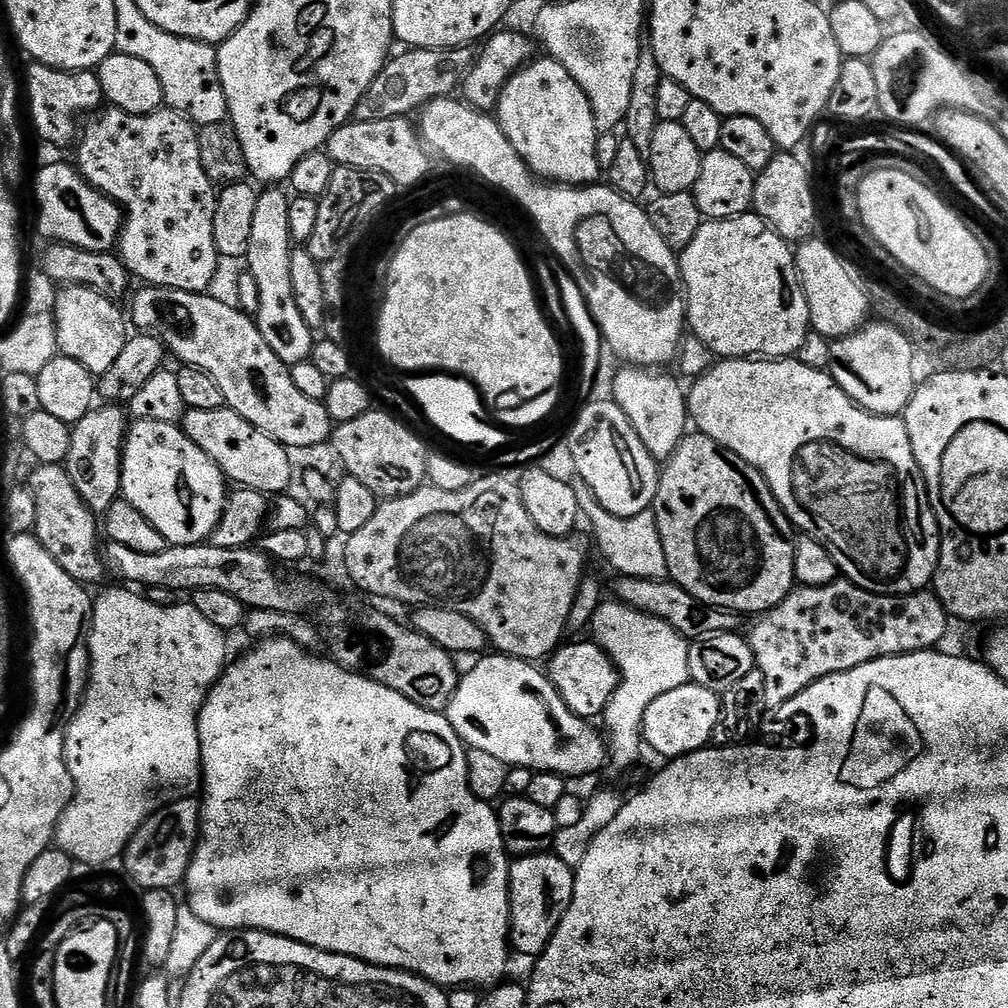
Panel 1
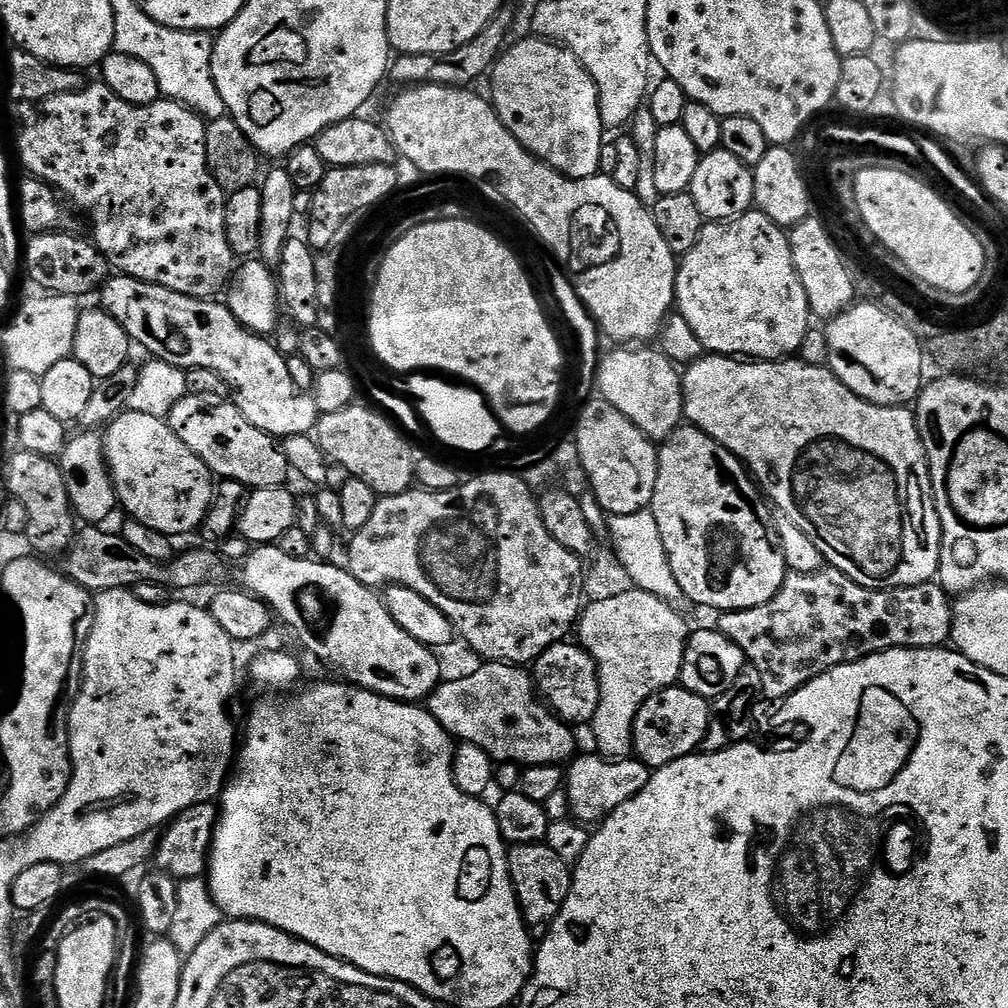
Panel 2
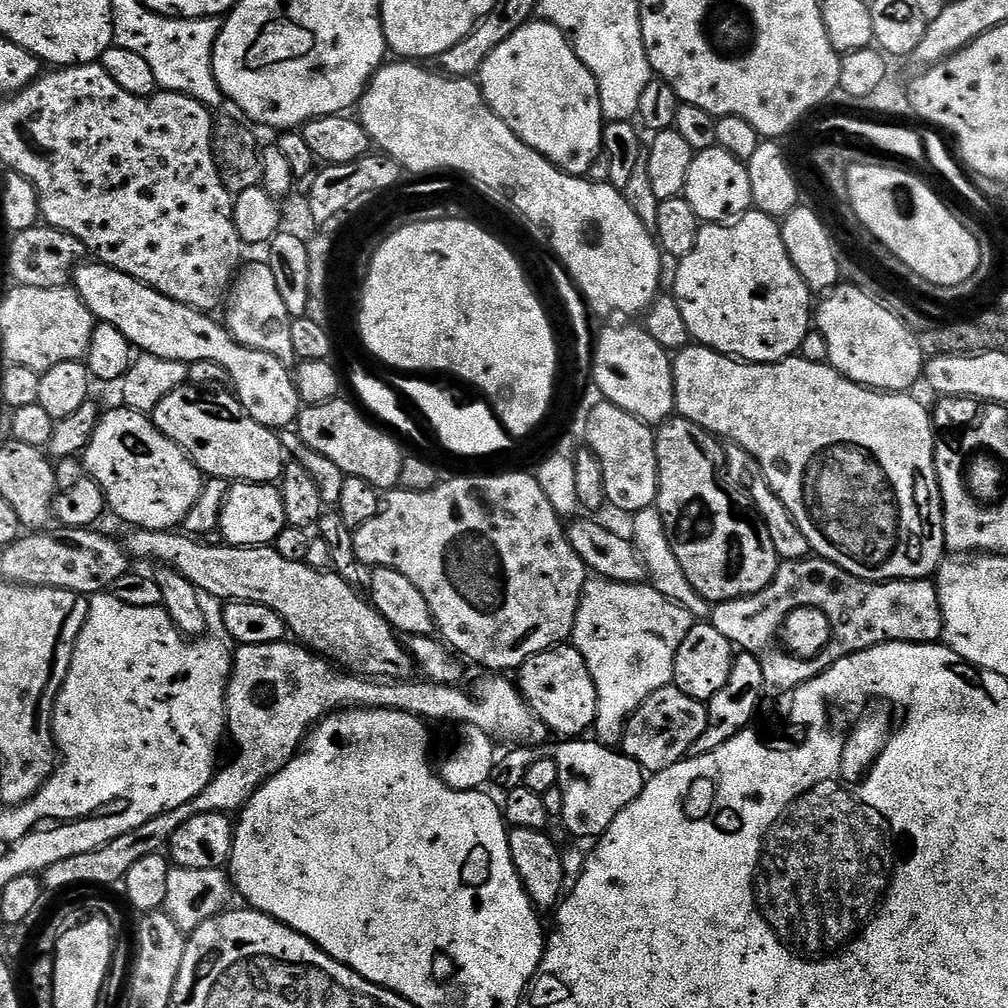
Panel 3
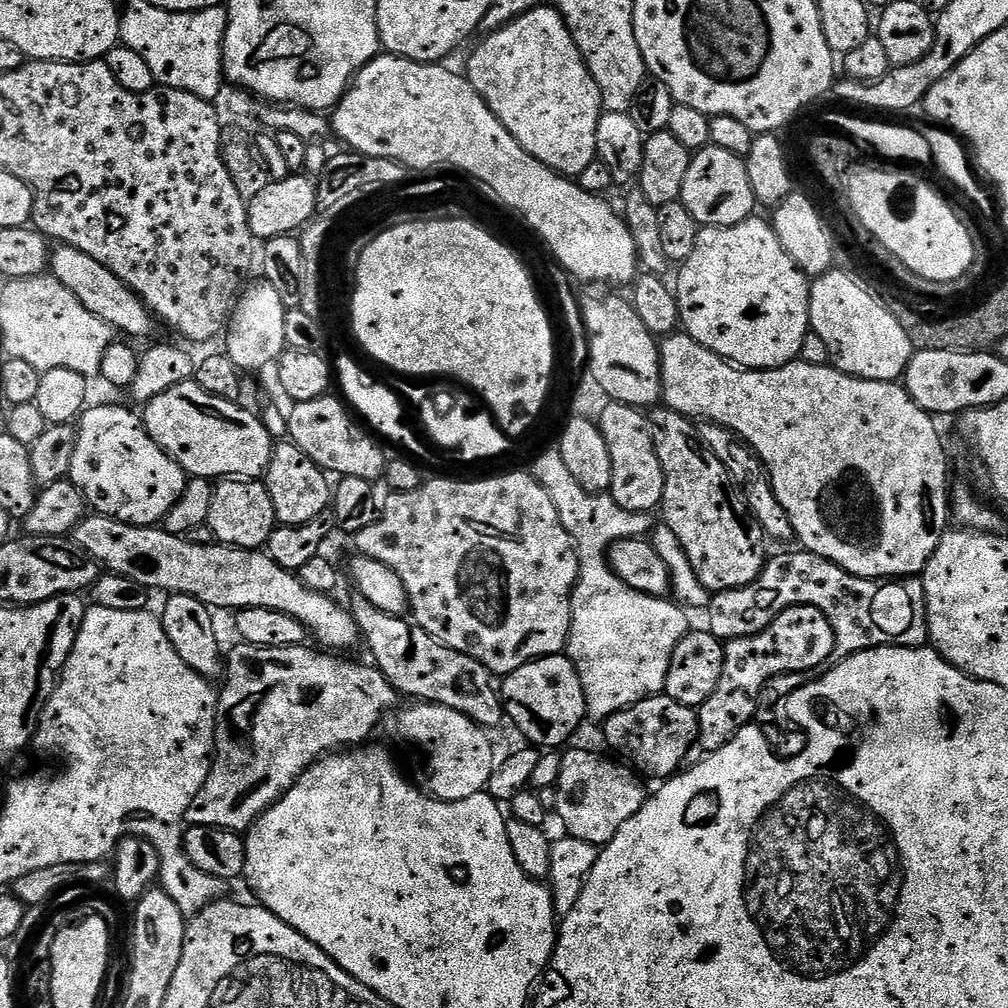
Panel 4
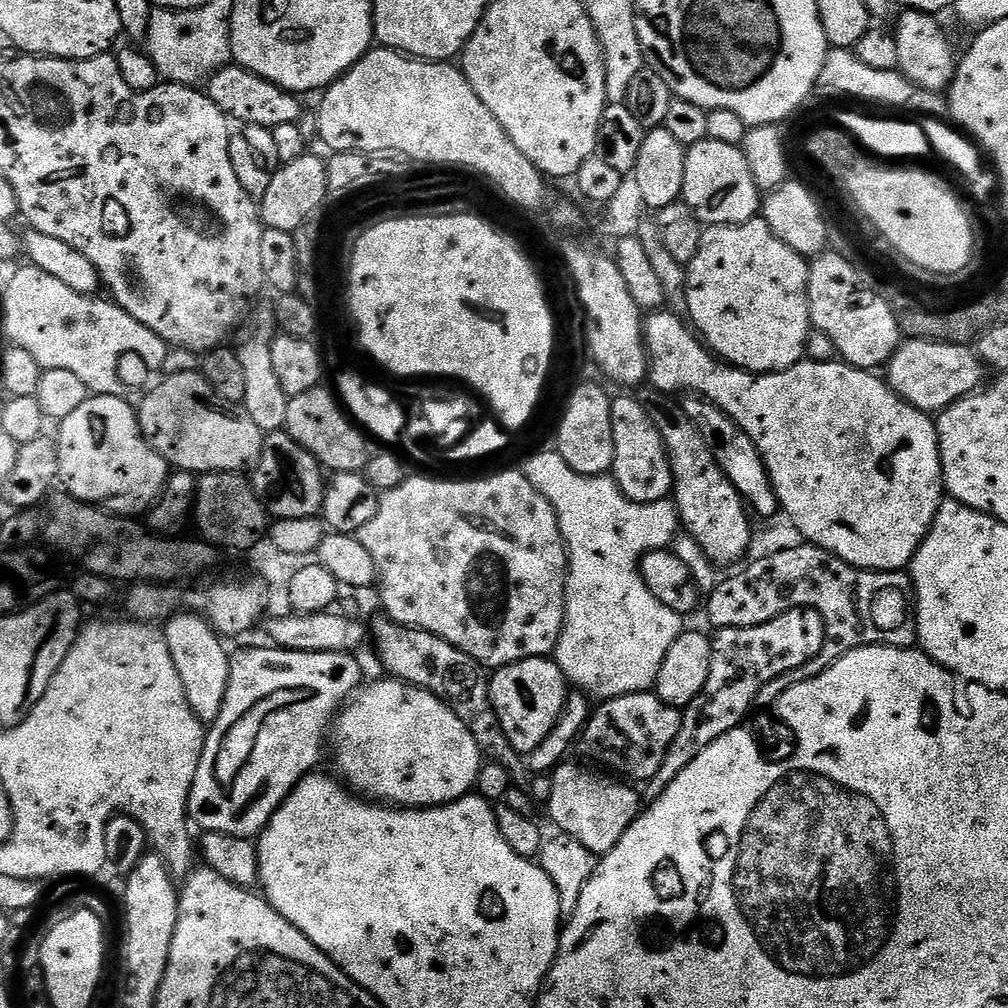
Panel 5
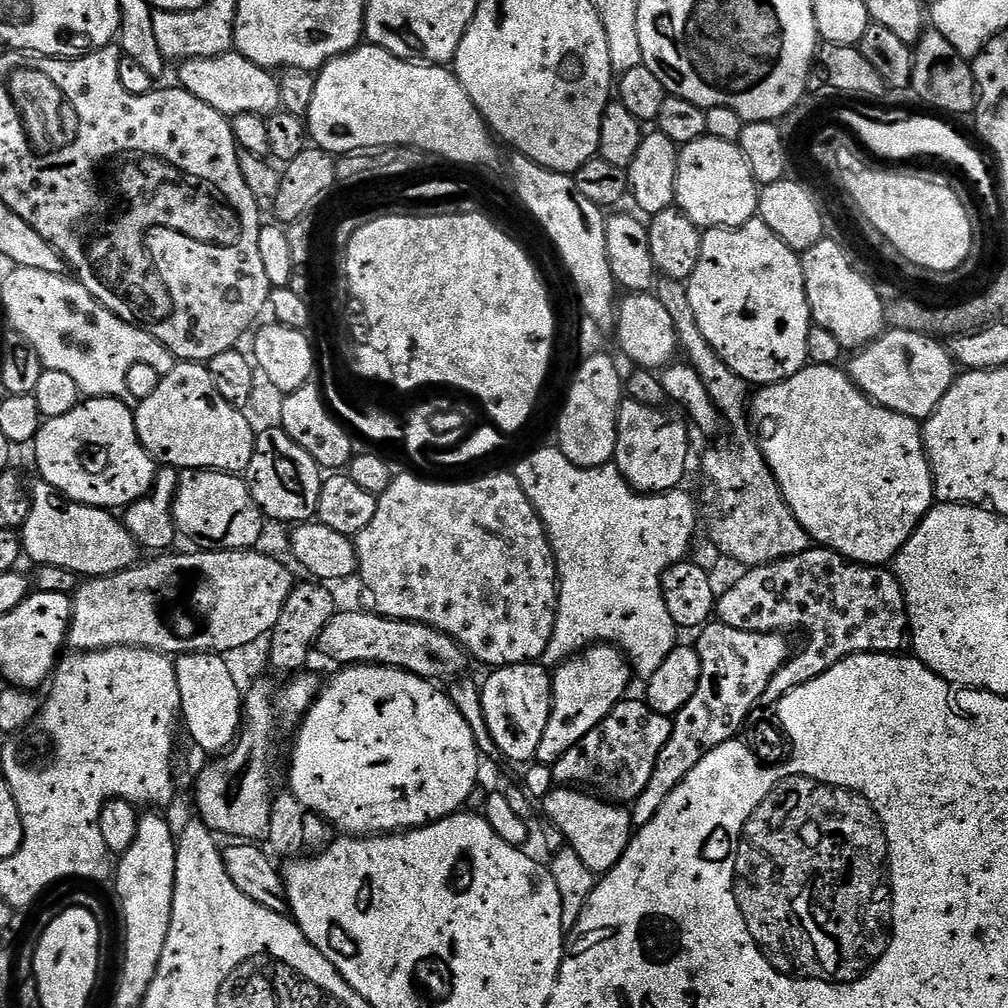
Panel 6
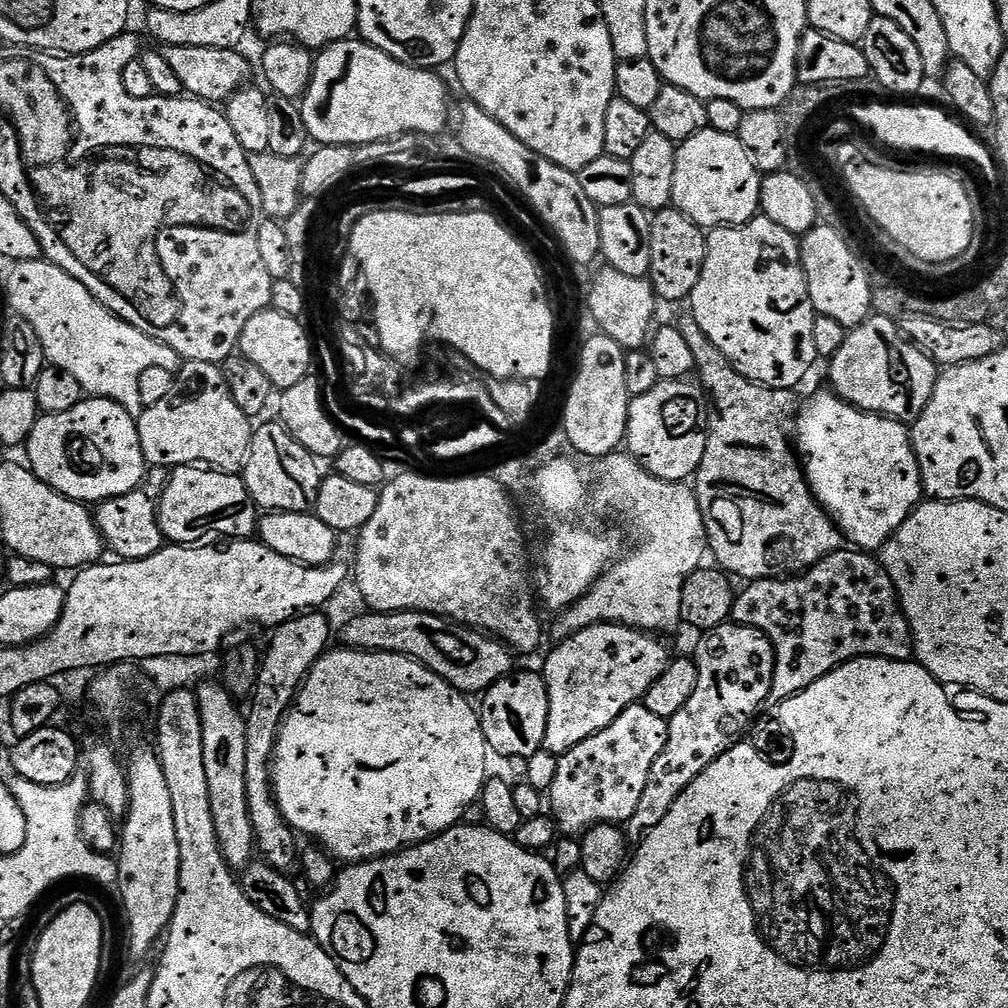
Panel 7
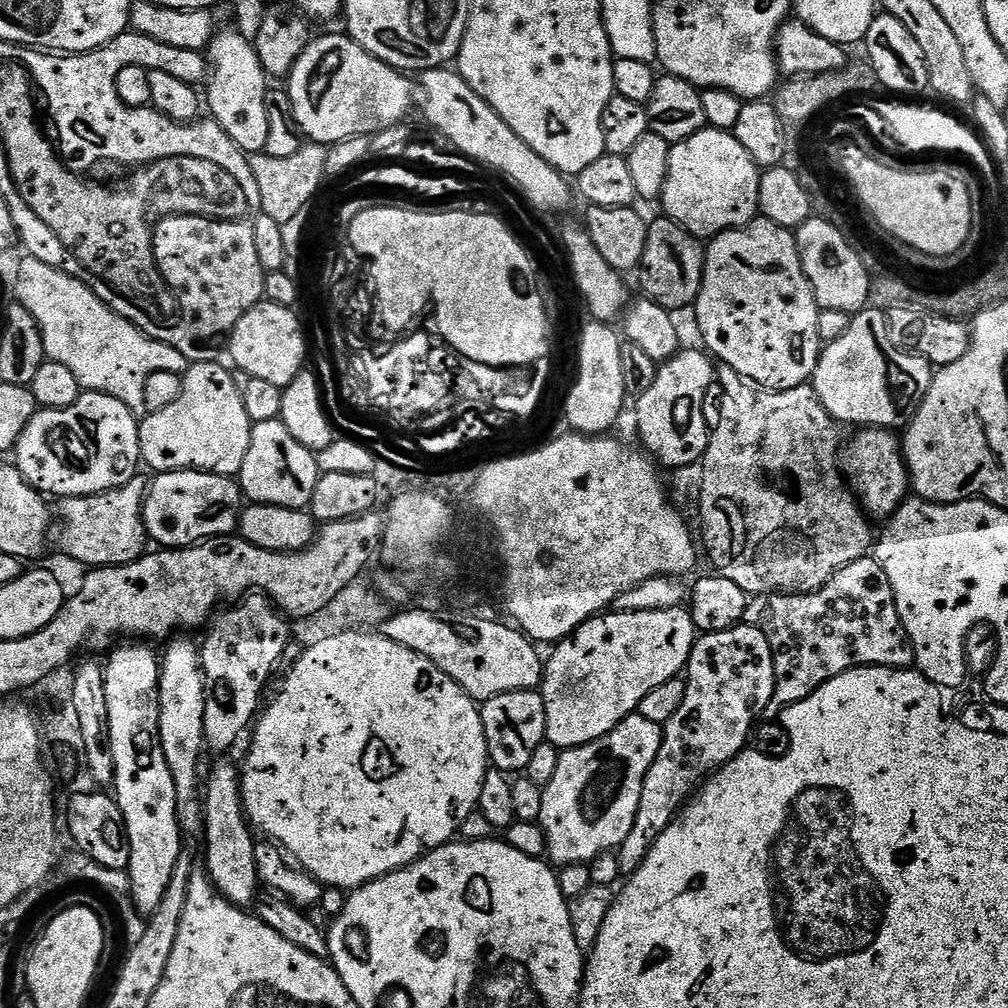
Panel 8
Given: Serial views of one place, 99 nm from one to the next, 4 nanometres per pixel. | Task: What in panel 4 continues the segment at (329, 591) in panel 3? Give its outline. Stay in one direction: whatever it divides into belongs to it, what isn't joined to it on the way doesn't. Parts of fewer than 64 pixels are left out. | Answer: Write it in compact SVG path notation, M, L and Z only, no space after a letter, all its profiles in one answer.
M99 514L85 515L76 528L74 539L107 571L134 578L143 588L161 588L164 594L193 596L213 610L269 608L290 614L290 618L302 622L328 650L344 650L340 648L352 648L361 643L361 632L347 607L339 608L331 595L307 588L297 573L278 566L267 551L232 548L219 542L195 544L192 538L175 536L160 526L143 528Z

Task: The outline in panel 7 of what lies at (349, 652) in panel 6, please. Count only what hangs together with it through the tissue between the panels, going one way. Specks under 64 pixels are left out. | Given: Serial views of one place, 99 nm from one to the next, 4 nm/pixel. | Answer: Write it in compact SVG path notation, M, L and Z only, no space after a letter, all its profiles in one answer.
M364 610L361 616L354 617L345 626L343 643L361 652L393 652L408 656L438 674L451 688L465 694L487 692L492 684L509 675L514 668L513 653L499 640L429 612Z

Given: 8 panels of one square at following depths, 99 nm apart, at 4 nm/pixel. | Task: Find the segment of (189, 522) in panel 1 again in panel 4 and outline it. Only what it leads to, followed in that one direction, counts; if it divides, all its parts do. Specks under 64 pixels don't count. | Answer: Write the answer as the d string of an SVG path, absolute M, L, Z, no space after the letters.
M100 404L97 408L93 406L85 407L82 415L78 420L76 430L76 445L74 446L74 458L72 459L72 470L70 479L78 490L82 490L84 499L87 500L89 509L95 510L99 515L112 516L116 520L121 520L124 524L137 524L143 528L156 526L164 519L164 515L170 510L170 506L174 506L174 502L178 502L178 498L184 493L184 485L186 483L186 473L181 468L180 463L166 455L156 443L154 438L150 438L150 434L144 429L144 421L139 415L136 416L128 408L119 408L116 404Z

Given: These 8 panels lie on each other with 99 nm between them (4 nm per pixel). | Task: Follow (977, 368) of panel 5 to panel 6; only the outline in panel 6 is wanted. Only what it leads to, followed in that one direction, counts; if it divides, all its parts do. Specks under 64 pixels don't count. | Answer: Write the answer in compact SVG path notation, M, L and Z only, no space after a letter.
M897 328L891 330L885 330L881 332L880 337L876 340L871 340L869 344L867 344L864 348L859 349L855 353L856 356L853 358L849 364L846 364L846 371L849 376L852 377L853 382L855 382L861 390L863 390L872 401L876 404L880 404L884 408L889 408L891 412L897 412L898 414L902 414L903 416L909 416L911 420L917 422L923 422L928 419L929 416L934 414L934 410L938 406L938 402L942 402L942 398L946 394L946 390L950 390L950 386L952 383L956 381L956 377L958 375L957 365L954 363L952 358L952 353L949 351L947 347L944 348L939 339L933 338L931 336L923 336L921 332L911 332L910 330L898 330Z

